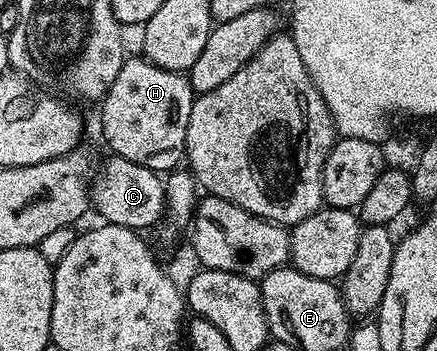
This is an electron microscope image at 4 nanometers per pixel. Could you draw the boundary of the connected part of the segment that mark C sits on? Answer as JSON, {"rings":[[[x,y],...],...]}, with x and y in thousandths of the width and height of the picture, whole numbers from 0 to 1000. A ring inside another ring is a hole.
{"rings":[[[256,439],[254,453],[236,464],[236,479],[215,490],[208,516],[208,590],[245,635],[256,635],[263,652],[327,652],[318,647],[352,650],[373,621],[378,584],[378,538],[366,490],[332,481],[332,470],[314,470],[304,459],[286,459],[286,447]]]}

